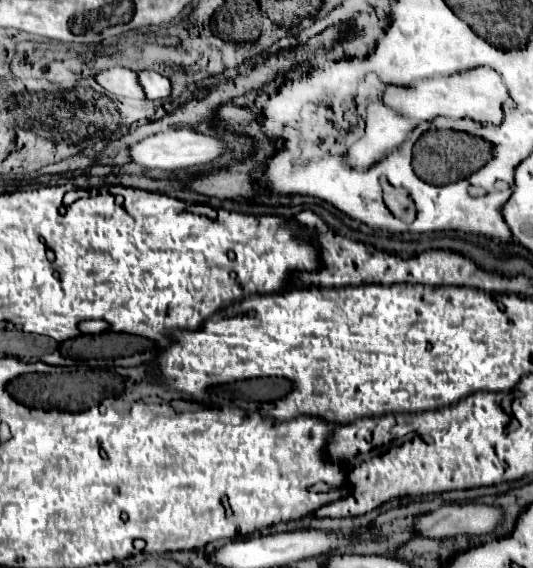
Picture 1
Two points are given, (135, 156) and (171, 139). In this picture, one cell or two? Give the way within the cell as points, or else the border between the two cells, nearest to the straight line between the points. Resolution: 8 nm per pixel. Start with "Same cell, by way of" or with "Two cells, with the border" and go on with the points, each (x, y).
Same cell, by way of (153, 142)

